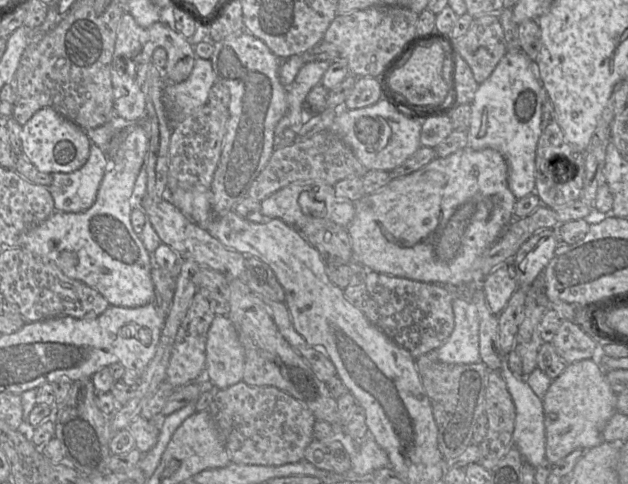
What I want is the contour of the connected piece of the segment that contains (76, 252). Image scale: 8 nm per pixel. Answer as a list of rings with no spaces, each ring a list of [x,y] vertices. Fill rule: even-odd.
[[[142,122],[131,123],[121,132],[121,143],[110,166],[104,174],[96,201],[86,211],[67,213],[54,211],[45,221],[31,229],[25,236],[24,248],[42,260],[56,265],[66,276],[79,280],[98,291],[111,306],[139,307],[153,302],[155,288],[151,278],[153,255],[147,251],[138,234],[132,228],[131,211],[135,207],[133,188],[144,163],[148,149],[148,135]]]

